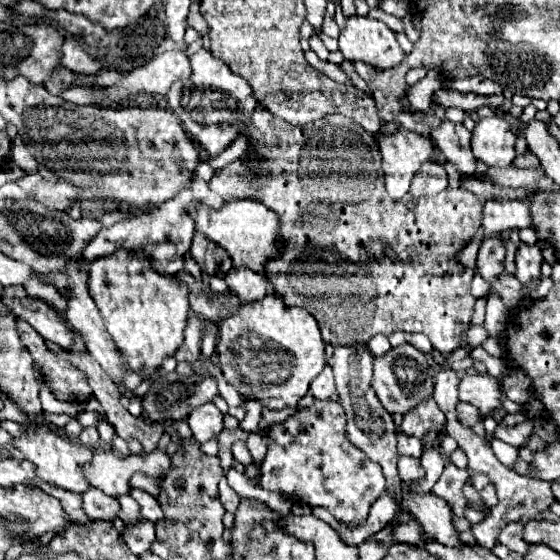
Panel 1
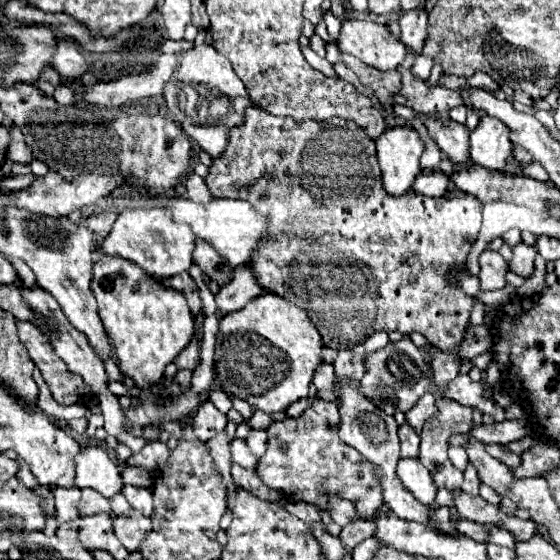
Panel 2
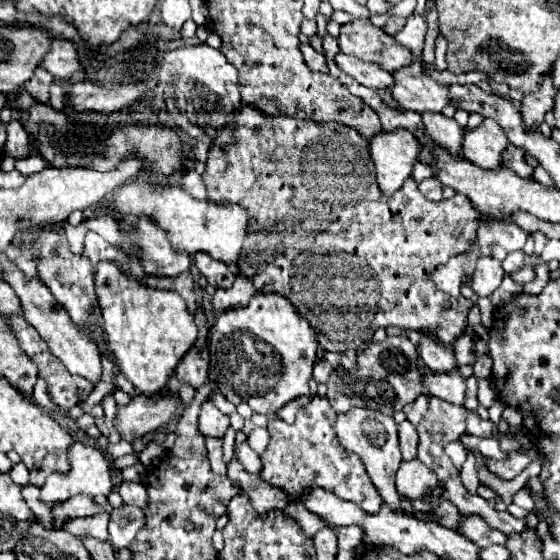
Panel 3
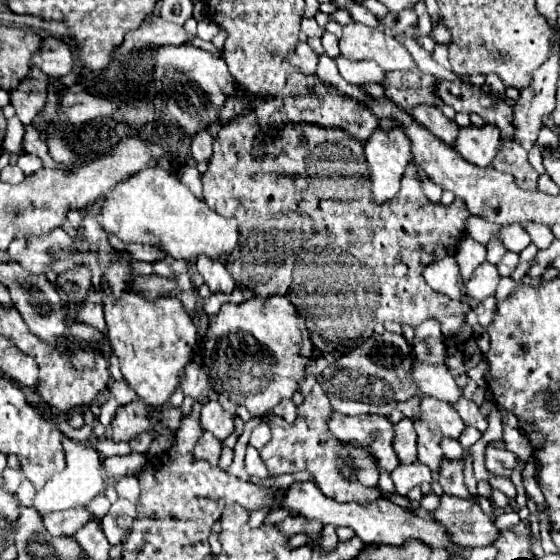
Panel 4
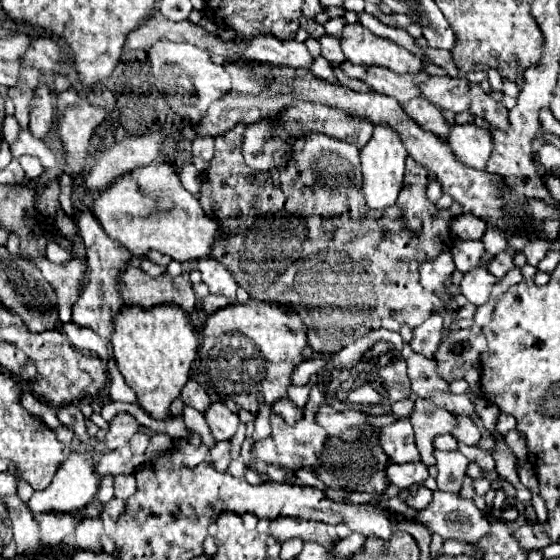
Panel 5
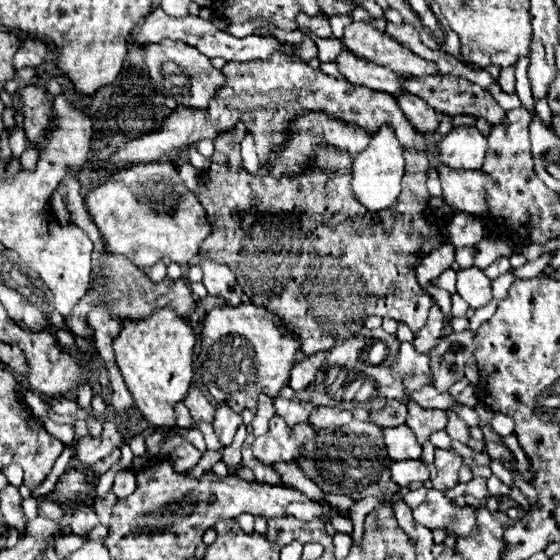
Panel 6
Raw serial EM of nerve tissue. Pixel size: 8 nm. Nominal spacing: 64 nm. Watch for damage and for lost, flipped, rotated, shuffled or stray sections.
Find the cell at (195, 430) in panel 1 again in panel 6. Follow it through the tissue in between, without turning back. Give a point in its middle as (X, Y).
(226, 424)

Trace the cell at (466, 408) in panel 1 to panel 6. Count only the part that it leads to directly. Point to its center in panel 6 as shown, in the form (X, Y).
(424, 421)

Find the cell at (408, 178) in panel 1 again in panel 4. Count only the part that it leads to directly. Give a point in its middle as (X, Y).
(389, 153)

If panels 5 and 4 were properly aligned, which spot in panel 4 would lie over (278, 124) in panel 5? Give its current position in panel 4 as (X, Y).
(278, 124)

